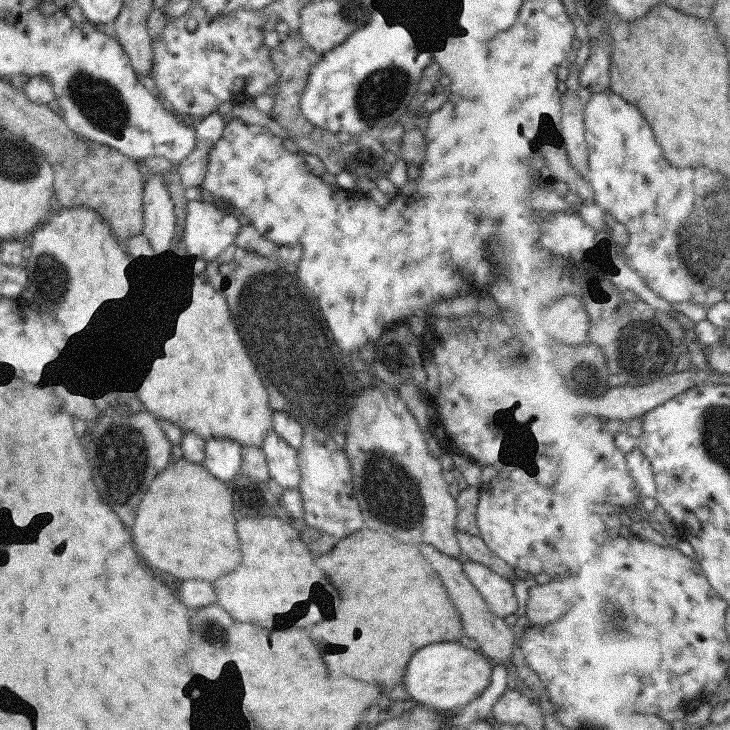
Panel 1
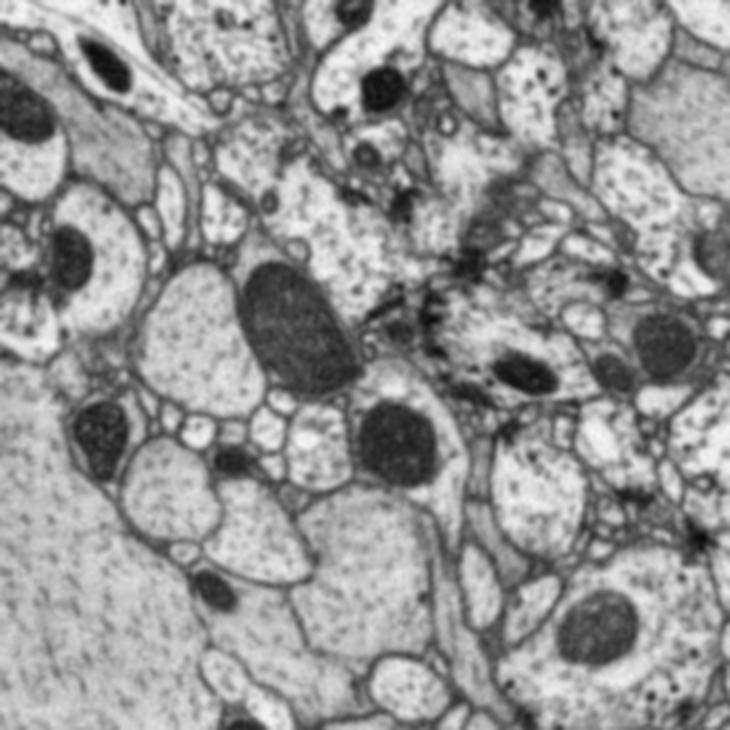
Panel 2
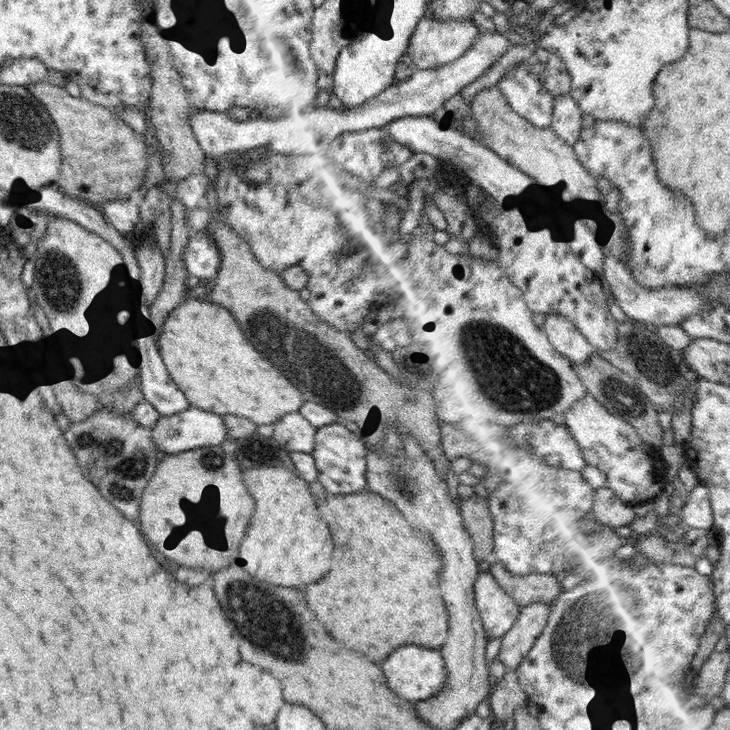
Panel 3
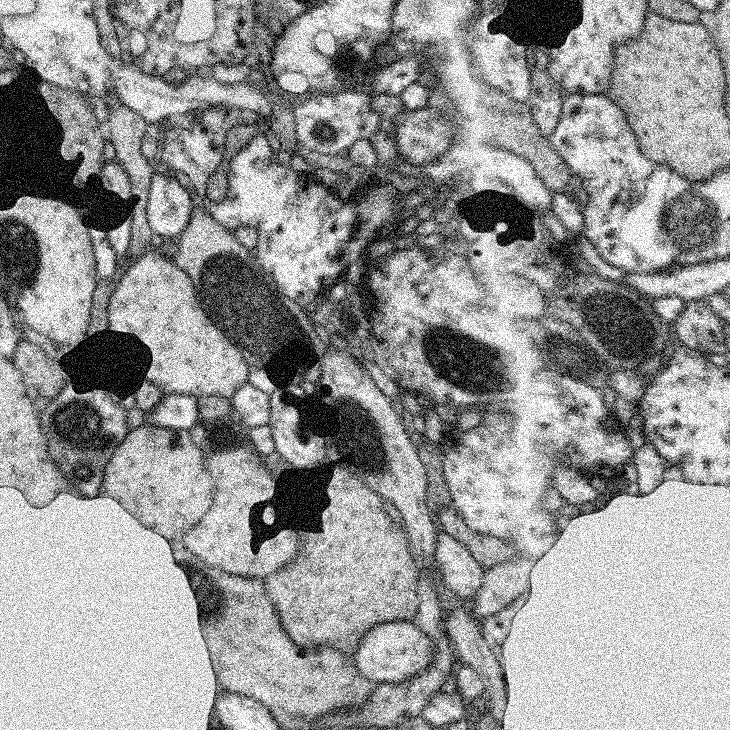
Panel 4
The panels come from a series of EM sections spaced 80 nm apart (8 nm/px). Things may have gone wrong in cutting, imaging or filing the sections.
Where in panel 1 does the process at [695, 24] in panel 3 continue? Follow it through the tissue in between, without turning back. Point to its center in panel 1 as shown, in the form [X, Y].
[695, 3]

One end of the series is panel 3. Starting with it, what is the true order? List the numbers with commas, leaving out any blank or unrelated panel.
3, 4, 2, 1

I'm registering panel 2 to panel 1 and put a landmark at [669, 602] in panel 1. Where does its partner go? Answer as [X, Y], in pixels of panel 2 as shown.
[669, 609]

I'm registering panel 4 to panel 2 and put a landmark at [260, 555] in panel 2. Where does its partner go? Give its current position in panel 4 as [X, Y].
[243, 540]

